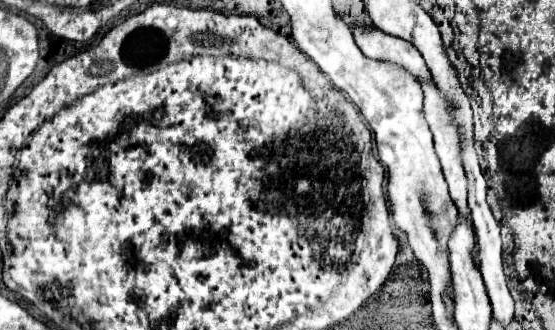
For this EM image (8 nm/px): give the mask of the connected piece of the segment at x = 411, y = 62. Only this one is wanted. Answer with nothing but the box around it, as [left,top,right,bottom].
[353,26,431,82]

